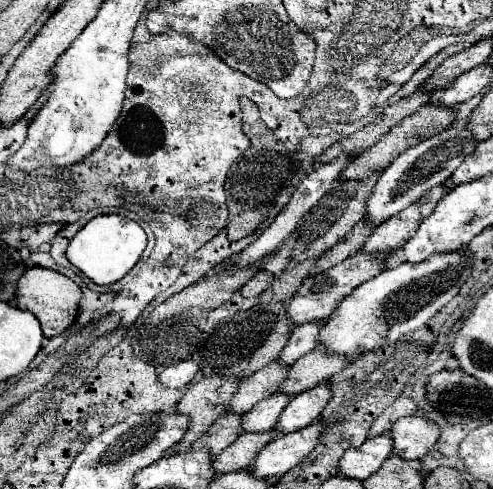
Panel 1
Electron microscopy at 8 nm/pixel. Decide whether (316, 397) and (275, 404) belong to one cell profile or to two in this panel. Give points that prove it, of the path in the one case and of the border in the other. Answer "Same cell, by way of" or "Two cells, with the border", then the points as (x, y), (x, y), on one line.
Two cells, with the border (275, 427), (275, 424), (279, 421), (279, 416), (281, 416), (283, 410), (294, 398), (294, 395)

